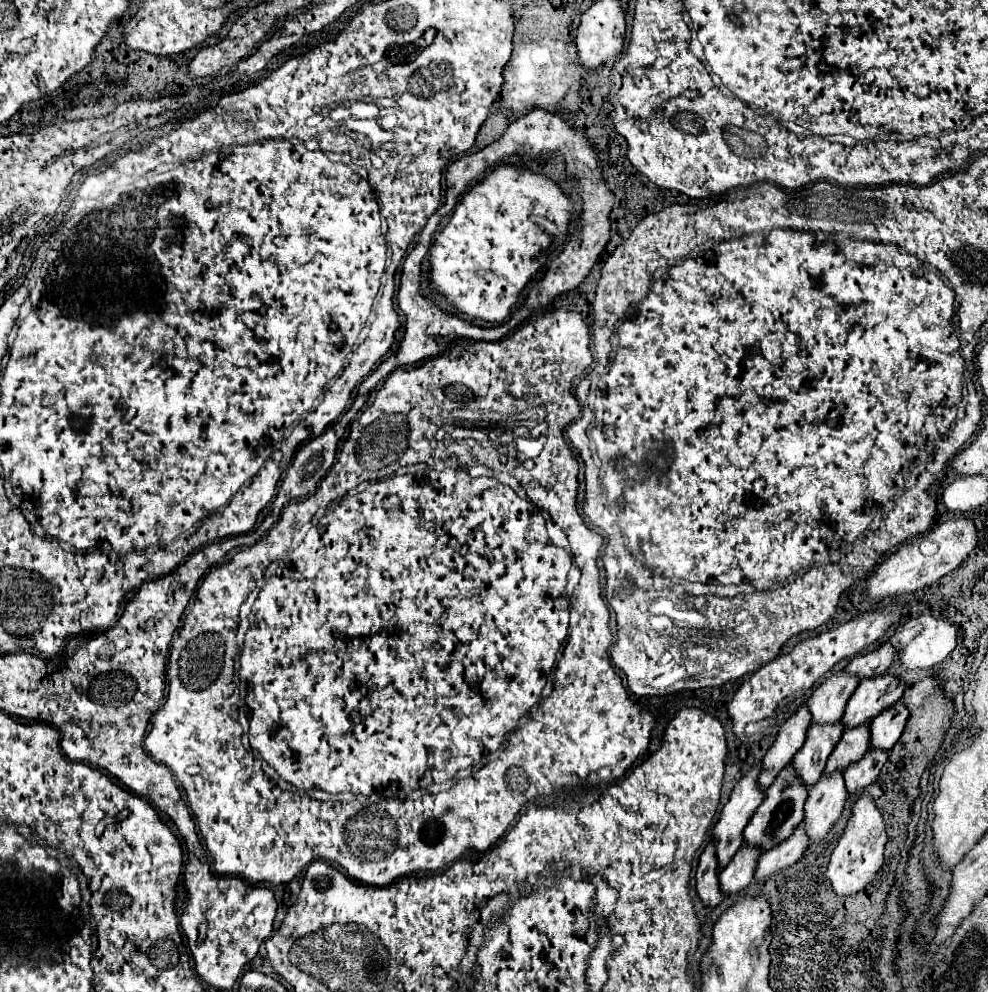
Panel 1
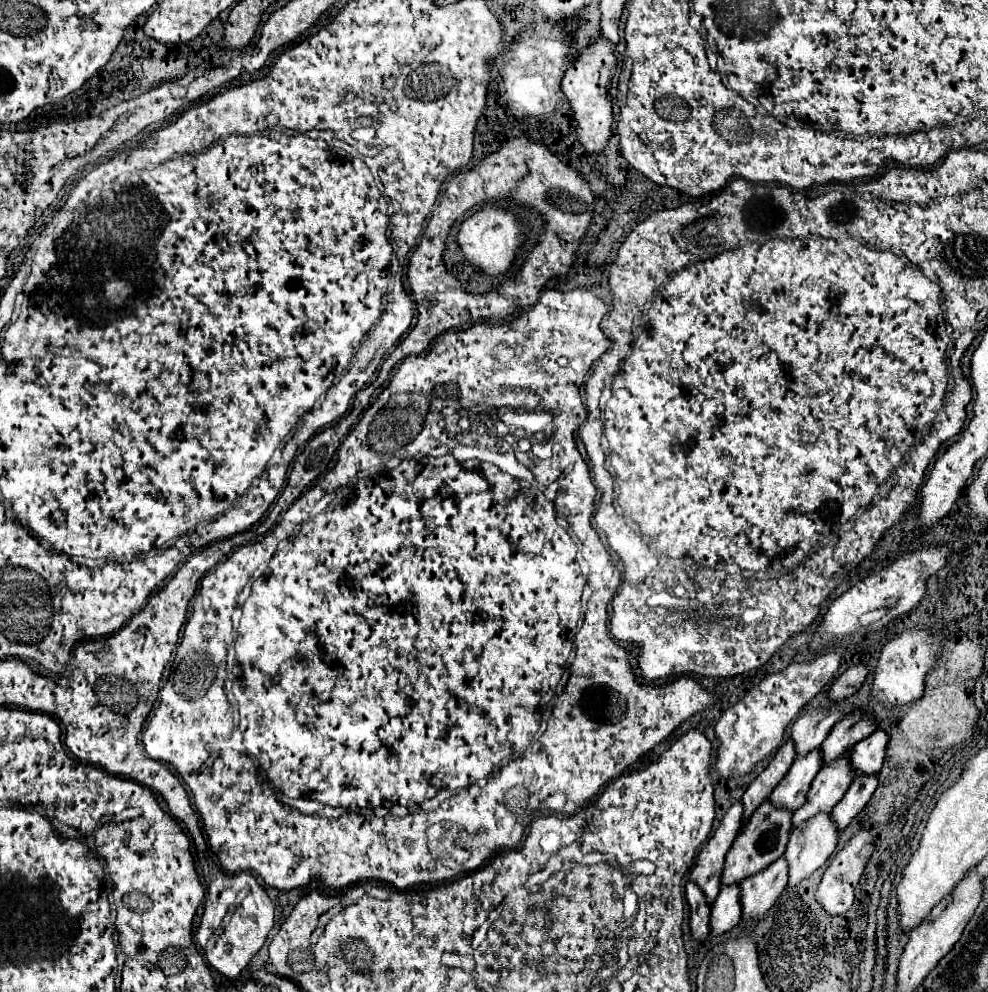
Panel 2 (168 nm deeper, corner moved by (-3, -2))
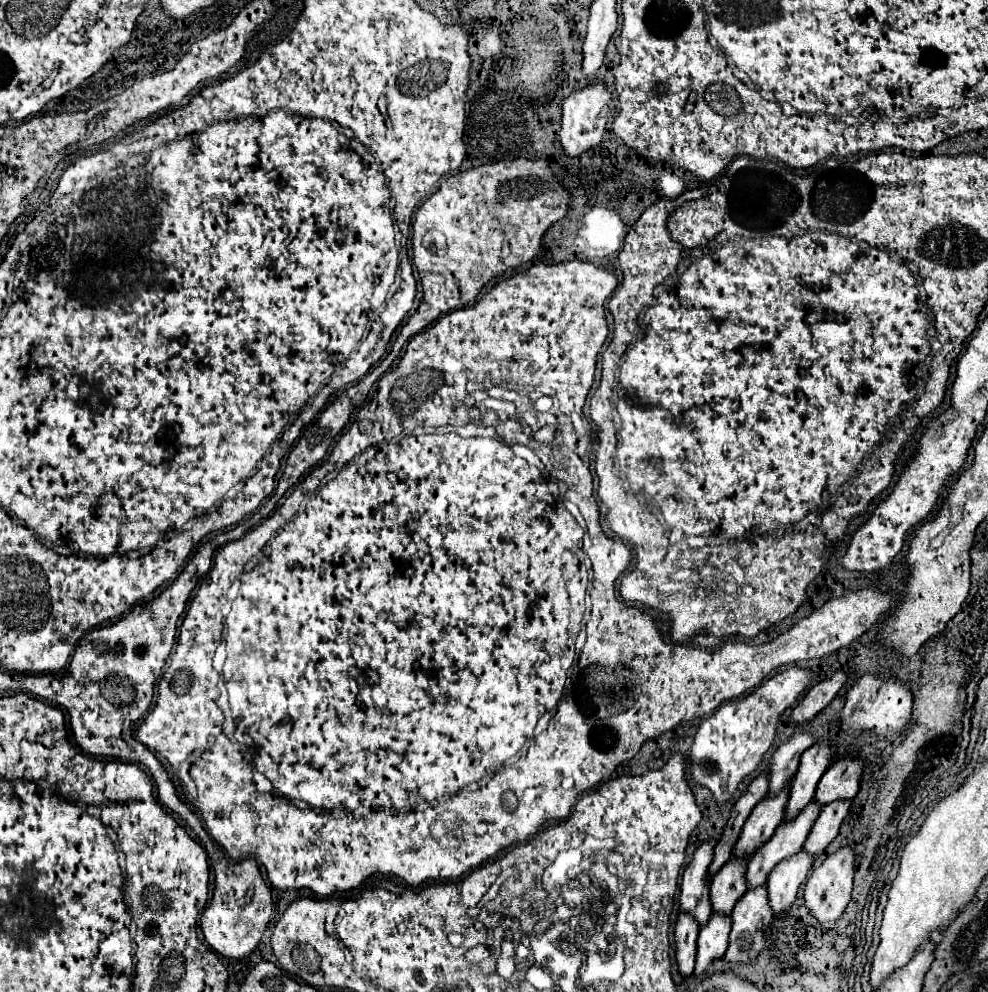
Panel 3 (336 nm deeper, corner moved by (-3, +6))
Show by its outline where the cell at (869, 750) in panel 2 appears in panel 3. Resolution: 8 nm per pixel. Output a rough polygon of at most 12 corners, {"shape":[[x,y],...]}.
{"shape":[[864,762],[830,764],[816,786],[814,802],[852,800]]}

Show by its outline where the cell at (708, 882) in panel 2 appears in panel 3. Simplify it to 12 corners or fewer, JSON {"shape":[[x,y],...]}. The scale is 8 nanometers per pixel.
{"shape":[[716,840],[696,850],[684,870],[680,912],[700,926],[712,916],[706,872]]}

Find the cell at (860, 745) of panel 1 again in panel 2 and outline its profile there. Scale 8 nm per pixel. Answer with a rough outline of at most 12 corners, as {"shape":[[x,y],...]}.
{"shape":[[848,756],[822,766],[806,804],[794,812],[802,826],[842,800],[854,778]]}

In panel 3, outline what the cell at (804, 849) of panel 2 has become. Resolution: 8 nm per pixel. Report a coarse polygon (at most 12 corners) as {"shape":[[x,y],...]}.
{"shape":[[804,850],[768,878],[774,916],[788,910],[814,858]]}

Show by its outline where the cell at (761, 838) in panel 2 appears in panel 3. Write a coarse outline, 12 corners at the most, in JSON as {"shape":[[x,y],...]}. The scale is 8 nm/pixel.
{"shape":[[728,860],[710,882],[714,914],[744,896],[744,860]]}

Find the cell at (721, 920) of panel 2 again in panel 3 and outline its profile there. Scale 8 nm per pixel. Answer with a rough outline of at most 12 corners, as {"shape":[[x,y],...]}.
{"shape":[[712,914],[700,928],[696,976],[728,948],[732,920]]}

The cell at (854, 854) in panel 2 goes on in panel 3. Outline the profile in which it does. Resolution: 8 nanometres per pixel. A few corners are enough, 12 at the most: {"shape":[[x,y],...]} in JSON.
{"shape":[[840,848],[804,888],[810,914],[836,922],[850,902],[854,852]]}

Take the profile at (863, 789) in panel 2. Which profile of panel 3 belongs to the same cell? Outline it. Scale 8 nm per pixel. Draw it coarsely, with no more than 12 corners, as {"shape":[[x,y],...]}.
{"shape":[[848,800],[820,810],[802,850],[814,858],[838,836]]}

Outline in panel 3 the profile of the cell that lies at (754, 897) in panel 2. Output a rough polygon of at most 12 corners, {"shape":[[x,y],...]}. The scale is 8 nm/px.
{"shape":[[766,886],[730,914],[726,960],[750,964],[772,922]]}

